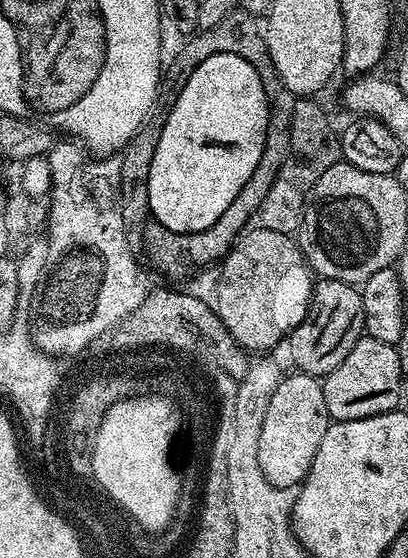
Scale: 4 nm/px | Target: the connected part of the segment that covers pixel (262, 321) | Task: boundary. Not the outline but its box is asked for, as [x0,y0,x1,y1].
[186,230,314,352]

